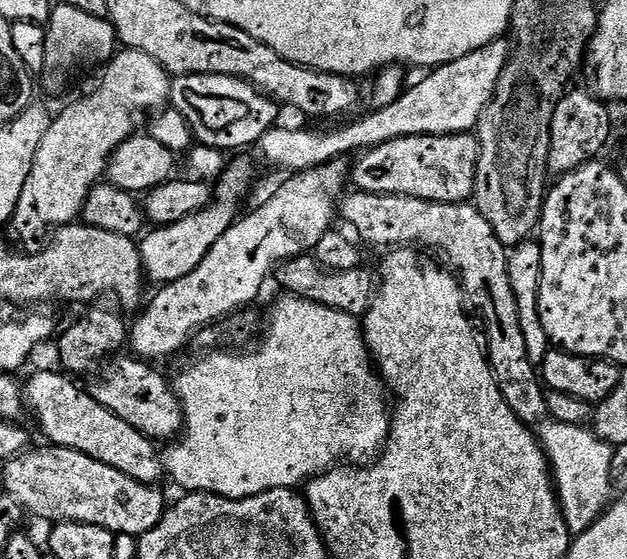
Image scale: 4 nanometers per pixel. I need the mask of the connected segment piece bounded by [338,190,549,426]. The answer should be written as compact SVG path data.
M352 190L339 201L338 216L341 221L344 219L349 224L347 227L365 245L367 245L366 243L429 244L430 247L437 248L441 252L439 255L445 261L448 259L447 263L458 273L471 303L472 300L476 303L477 310L484 315L484 320L488 323L488 340L486 336L488 361L492 367L494 378L498 382L498 390L502 390L510 410L514 410L517 418L529 426L543 425L549 419L548 392L542 383L537 365L526 350L526 338L522 338L522 322L518 314L518 302L514 298L514 286L510 286L509 249L500 241L498 234L494 234L494 226L490 226L490 222L486 222L486 218L480 213L480 209L476 207L475 203L426 202L422 198L395 196L394 194L370 194L369 192Z

